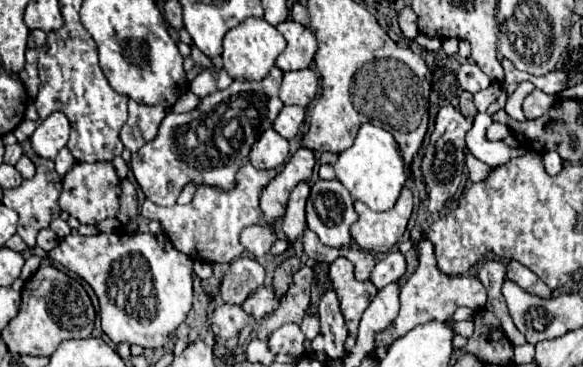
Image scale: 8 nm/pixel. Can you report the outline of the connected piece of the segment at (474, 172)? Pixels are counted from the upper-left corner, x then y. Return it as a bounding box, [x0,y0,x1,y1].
[465,153,491,183]

